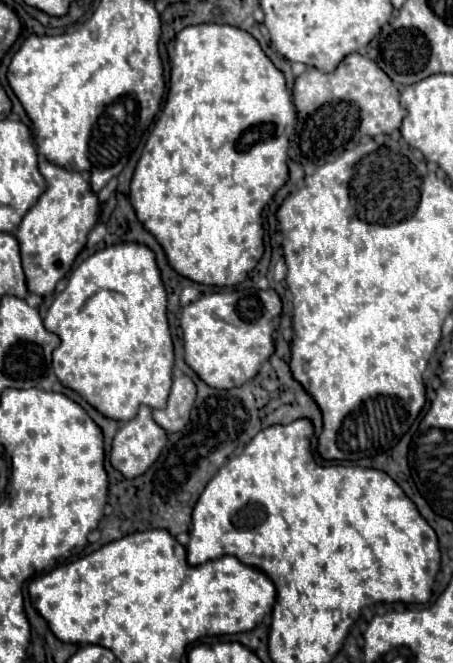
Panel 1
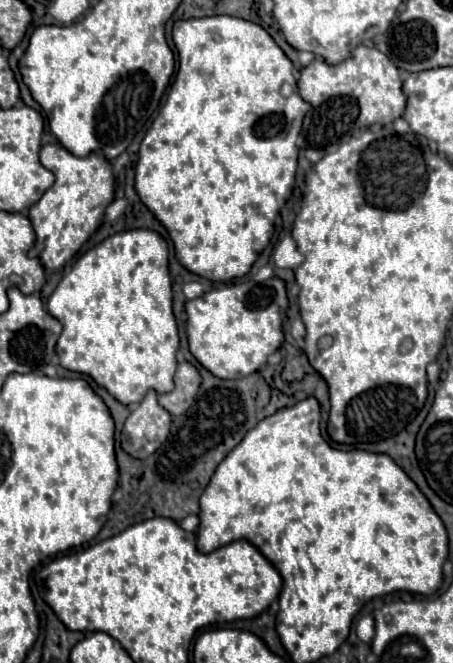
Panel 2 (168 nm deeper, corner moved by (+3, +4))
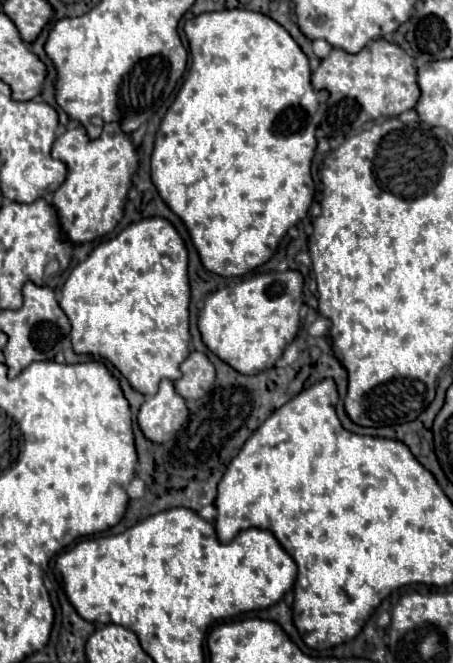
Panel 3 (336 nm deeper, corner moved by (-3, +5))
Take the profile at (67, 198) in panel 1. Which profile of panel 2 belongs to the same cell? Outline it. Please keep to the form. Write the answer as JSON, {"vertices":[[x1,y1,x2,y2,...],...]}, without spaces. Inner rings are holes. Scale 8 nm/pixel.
{"vertices":[[46,144,40,150,40,162,56,176,56,182,28,210,28,218,36,232,32,256,38,256,46,270,58,270,74,258,90,234,100,226,108,202,114,200,114,172,112,162,104,158,102,150,78,158,60,144]]}

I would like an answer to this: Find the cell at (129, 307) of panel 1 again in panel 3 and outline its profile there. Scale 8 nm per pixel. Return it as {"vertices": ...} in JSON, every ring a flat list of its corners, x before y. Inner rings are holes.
{"vertices":[[162,217,132,223,114,239,98,245,88,259,74,267,60,291,60,307,72,325,74,353,110,361,142,395,154,395,162,379,178,381,182,377,180,363,188,357,190,345,188,301,188,251,172,223]]}

